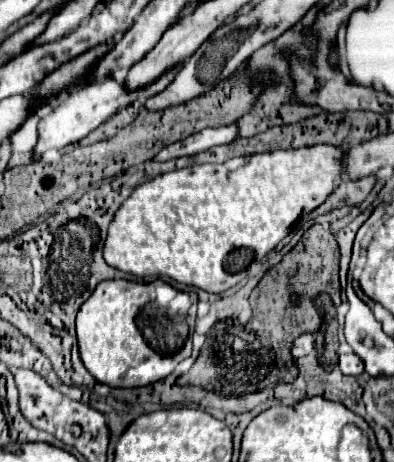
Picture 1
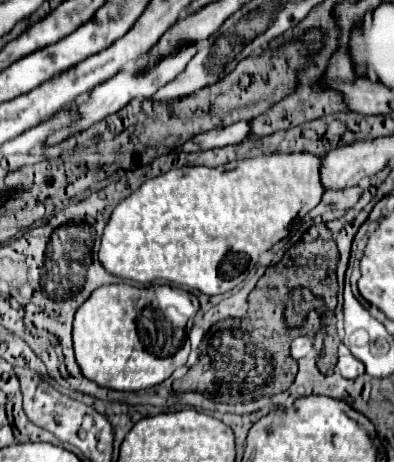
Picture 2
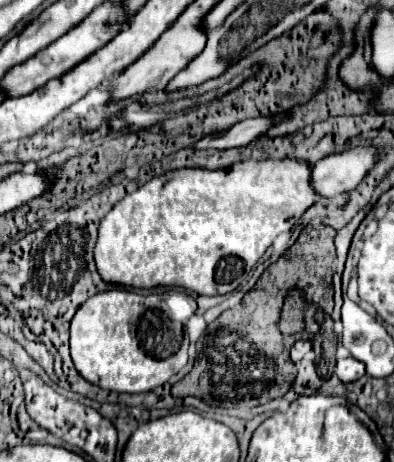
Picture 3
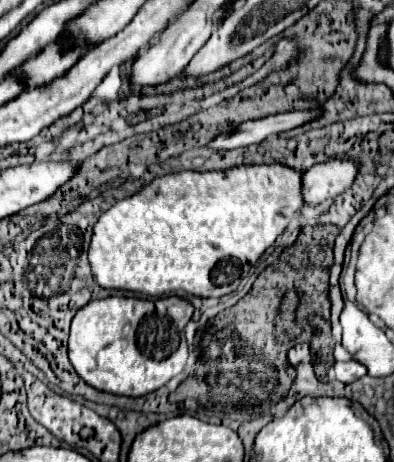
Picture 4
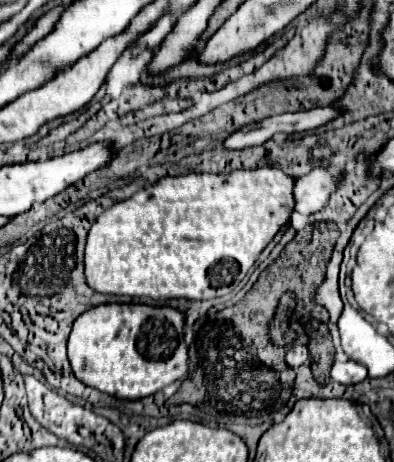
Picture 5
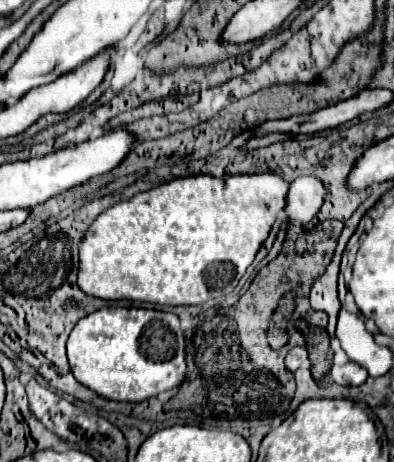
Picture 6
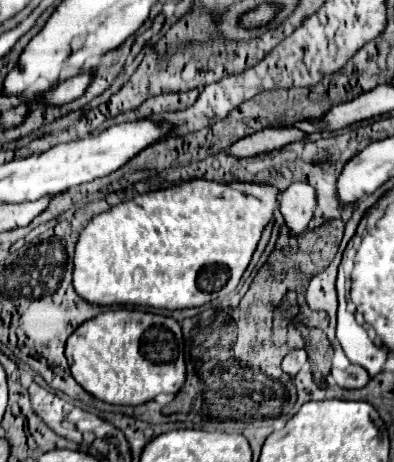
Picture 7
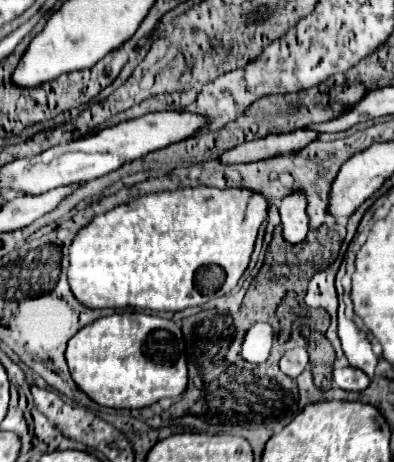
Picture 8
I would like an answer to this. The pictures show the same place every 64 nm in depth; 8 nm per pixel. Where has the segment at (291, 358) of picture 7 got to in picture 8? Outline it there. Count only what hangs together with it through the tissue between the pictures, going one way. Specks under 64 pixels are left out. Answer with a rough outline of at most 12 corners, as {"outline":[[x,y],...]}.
{"outline":[[304,348],[288,350],[280,370],[296,378],[308,365]]}

